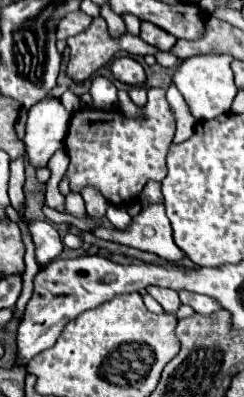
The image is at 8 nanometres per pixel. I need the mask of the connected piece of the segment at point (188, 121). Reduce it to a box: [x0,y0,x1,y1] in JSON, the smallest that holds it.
[166,86,194,144]

